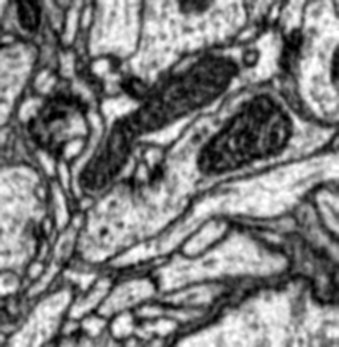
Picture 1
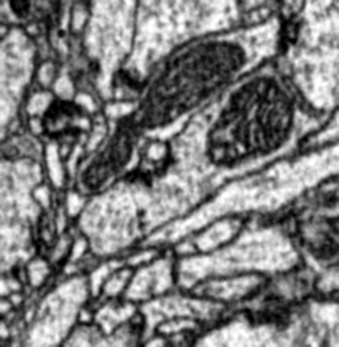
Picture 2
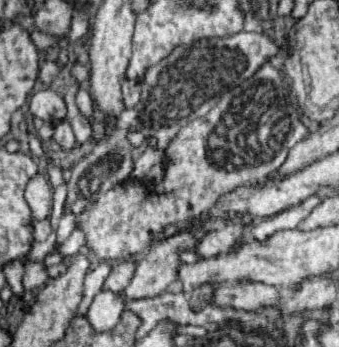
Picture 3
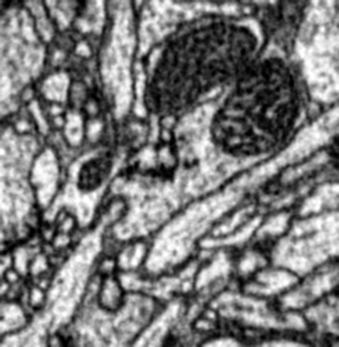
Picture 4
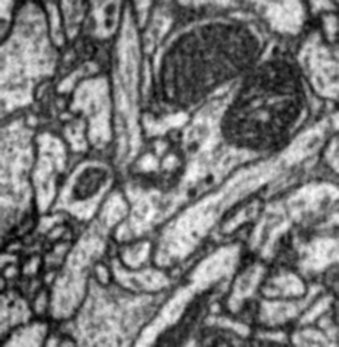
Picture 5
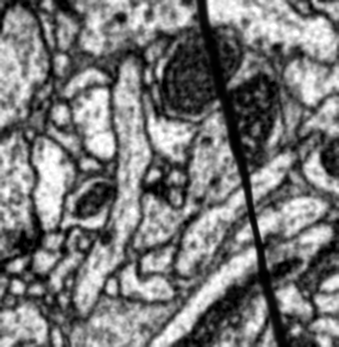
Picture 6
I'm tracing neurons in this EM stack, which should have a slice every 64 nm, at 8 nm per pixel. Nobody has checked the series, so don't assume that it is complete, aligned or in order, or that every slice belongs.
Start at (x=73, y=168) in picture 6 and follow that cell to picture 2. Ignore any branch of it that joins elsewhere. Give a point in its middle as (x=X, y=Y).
(x=41, y=193)

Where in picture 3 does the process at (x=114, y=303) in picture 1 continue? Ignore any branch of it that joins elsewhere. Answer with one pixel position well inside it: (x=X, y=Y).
(x=152, y=276)

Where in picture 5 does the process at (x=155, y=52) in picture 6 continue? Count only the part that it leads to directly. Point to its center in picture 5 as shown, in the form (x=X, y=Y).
(x=168, y=15)

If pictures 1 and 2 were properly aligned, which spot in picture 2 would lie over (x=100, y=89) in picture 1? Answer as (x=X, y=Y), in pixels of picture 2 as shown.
(x=102, y=86)

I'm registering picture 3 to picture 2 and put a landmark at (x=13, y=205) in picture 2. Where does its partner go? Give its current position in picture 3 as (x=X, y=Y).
(x=9, y=203)

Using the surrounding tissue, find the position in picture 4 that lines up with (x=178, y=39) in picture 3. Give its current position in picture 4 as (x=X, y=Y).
(x=185, y=22)

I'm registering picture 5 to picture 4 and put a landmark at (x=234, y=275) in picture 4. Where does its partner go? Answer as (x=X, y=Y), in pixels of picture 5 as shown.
(x=235, y=273)

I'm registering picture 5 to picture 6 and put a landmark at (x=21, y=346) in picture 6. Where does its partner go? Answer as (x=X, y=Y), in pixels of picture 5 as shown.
(x=7, y=326)

